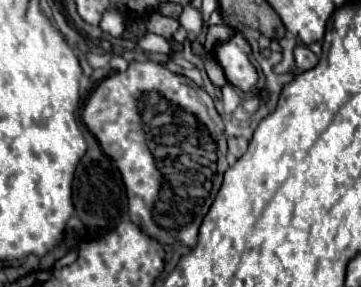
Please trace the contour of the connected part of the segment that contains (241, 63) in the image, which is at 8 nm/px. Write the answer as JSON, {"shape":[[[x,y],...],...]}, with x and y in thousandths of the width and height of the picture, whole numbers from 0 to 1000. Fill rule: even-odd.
{"shape":[[[654,111],[632,146],[598,160],[593,195],[615,230],[632,286],[643,286],[648,300],[693,314],[709,293],[715,258],[693,223],[693,160],[665,111]]]}

